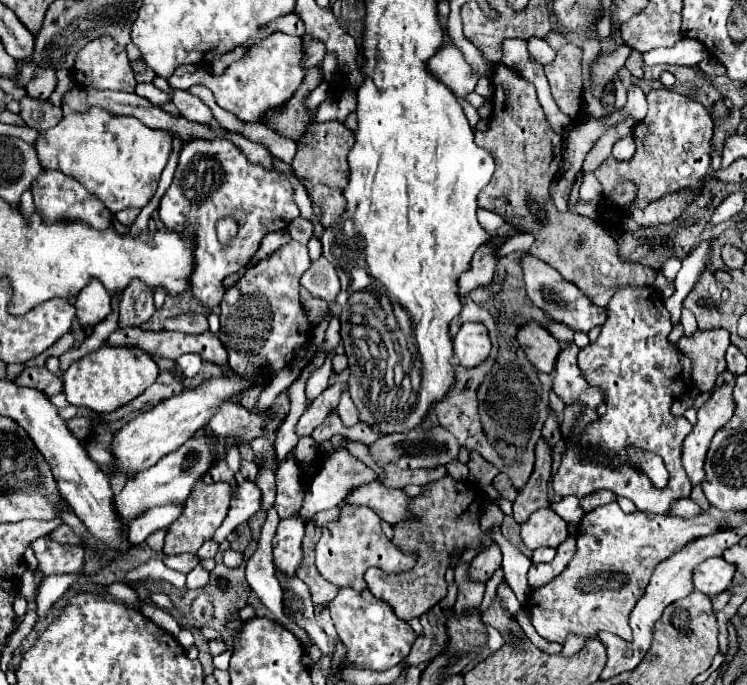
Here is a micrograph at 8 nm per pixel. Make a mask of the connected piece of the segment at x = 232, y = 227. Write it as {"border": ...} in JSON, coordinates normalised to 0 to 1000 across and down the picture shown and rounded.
{"border":[[[304,317],[304,320],[296,320],[296,323],[293,323],[293,328],[290,328],[290,343],[293,343],[293,352],[296,352],[296,355],[304,355],[315,340],[317,340],[317,326],[315,326],[315,320]]]}

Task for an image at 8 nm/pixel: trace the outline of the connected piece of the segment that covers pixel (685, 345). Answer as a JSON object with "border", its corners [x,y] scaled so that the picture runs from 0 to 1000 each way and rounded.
{"border":[[[968,480],[930,483],[925,492],[912,492],[909,507],[928,524],[928,556],[936,571],[952,571],[957,553],[973,539],[971,512],[976,507],[976,486]]]}

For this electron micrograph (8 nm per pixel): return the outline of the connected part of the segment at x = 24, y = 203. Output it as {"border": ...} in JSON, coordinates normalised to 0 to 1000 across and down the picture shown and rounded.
{"border":[[[40,276],[33,279],[28,286],[27,307],[33,317],[39,317],[47,308],[44,286]]]}

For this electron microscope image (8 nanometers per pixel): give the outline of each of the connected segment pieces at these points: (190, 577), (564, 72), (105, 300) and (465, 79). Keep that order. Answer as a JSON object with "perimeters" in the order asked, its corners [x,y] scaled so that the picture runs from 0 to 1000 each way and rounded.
{"perimeters":[[[[265,823],[249,839],[249,857],[252,860],[266,860],[273,857],[281,844],[281,834]]],[[[748,45],[732,48],[730,60],[746,74],[743,89],[730,95],[730,109],[738,124],[738,139],[754,162],[759,162],[759,165],[770,162],[770,174],[775,177],[775,168],[780,159],[780,145],[778,145],[780,72],[772,63],[772,57],[762,60]]],[[[122,407],[122,413],[100,434],[100,451],[111,477],[130,474],[149,457],[149,431],[143,431],[143,422],[133,407]]],[[[590,69],[582,83],[572,89],[572,104],[593,124],[598,124],[609,142],[628,139],[639,124],[639,109],[620,86],[620,77],[609,69]]]]}

